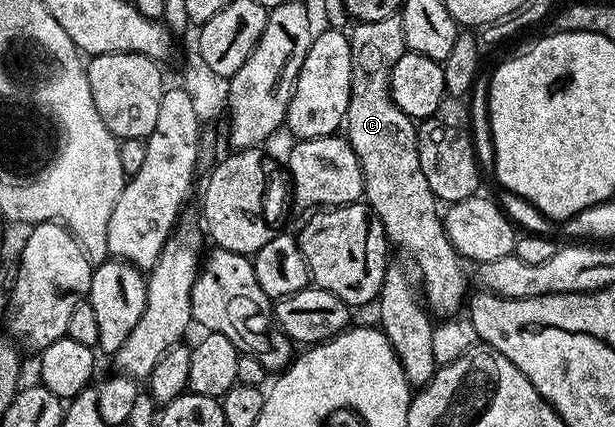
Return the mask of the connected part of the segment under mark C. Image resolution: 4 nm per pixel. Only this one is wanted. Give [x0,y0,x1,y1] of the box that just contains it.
[344,16,468,316]

